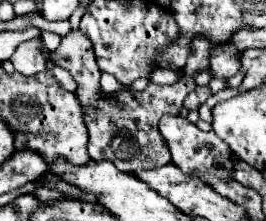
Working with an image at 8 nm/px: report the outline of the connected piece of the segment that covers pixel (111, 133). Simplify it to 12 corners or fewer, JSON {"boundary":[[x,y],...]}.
{"boundary":[[194,38],[186,76],[172,86],[102,92],[82,108],[92,160],[124,172],[170,164],[158,129],[210,66],[210,42]]}

